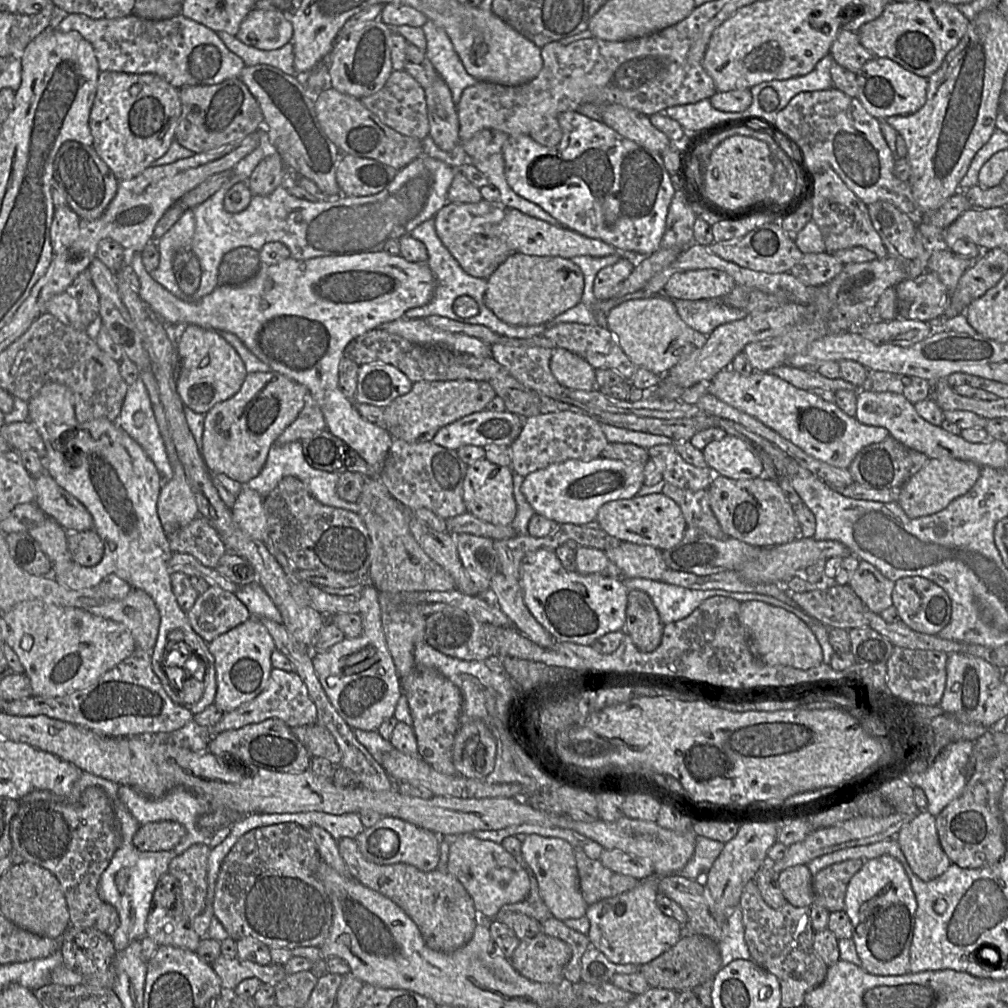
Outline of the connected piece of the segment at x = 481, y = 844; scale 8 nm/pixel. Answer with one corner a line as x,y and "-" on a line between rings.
471,833
460,834
450,839
447,873
454,876
467,890
478,915
488,919
495,919
504,905
521,902
530,892
531,877
524,866
501,844
478,839

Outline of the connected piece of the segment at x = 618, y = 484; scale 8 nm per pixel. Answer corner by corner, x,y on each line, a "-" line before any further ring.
602,457
587,462
572,459
529,474
521,485
521,492
535,514
558,524
585,525
596,520
597,512
604,504
635,497
644,486
644,468
645,464
641,462

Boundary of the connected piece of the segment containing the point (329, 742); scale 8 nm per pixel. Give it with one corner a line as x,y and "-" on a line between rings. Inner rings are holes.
317,723
292,728
293,734
306,747
311,757
322,757
338,766
342,755
330,731

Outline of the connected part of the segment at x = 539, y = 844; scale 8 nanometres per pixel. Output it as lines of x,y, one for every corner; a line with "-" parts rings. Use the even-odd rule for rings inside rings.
529,834
522,840
521,854
537,881
540,897
552,917
567,920
585,916
588,904
580,891
574,847
570,843
561,838

